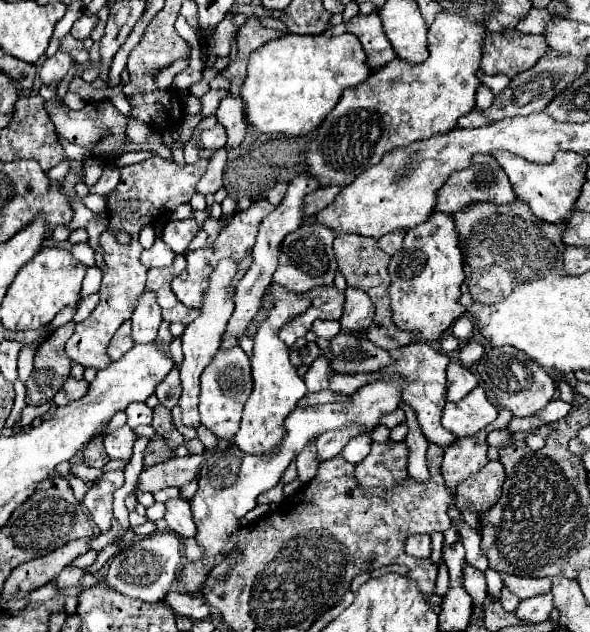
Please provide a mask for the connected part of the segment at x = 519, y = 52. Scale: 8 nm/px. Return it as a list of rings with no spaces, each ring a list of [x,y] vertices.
[[[517,29],[503,31],[499,35],[487,33],[479,65],[485,75],[503,73],[513,77],[525,69],[531,69],[545,53],[545,35],[523,35]]]

